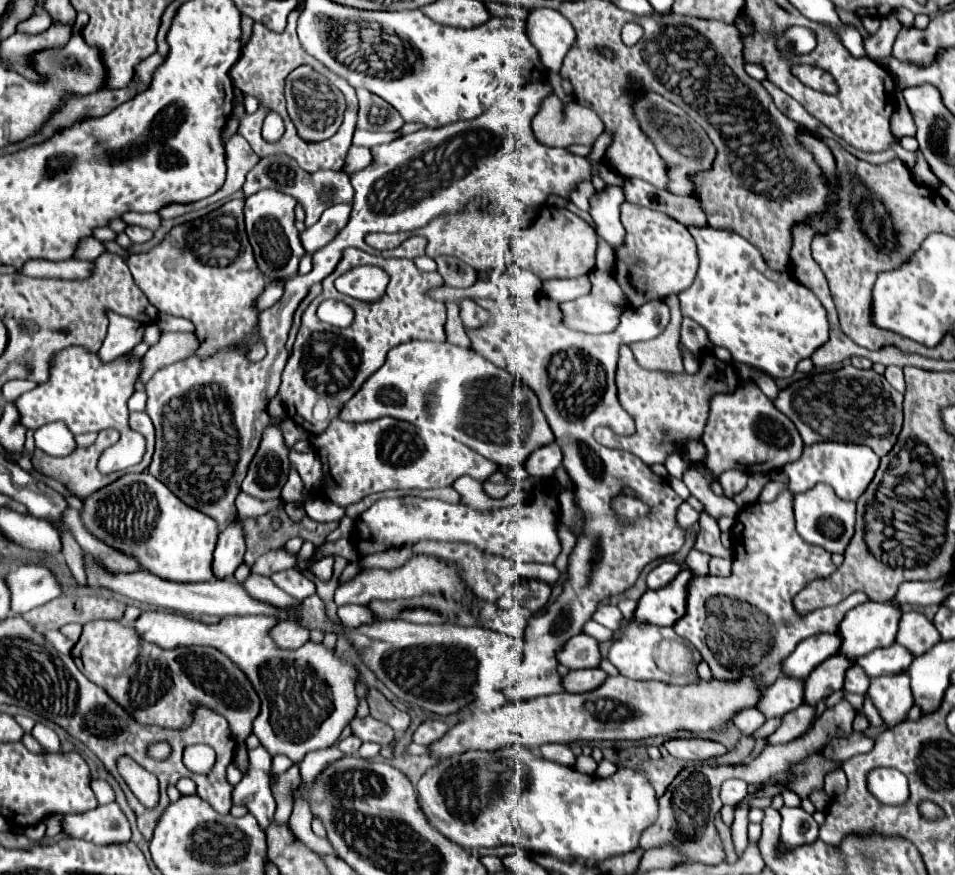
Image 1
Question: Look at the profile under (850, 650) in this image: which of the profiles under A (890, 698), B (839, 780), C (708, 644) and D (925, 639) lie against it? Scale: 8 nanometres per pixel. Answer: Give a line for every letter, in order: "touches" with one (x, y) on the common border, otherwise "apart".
A: apart
B: apart
C: touches (847, 612)
D: touches (898, 625)

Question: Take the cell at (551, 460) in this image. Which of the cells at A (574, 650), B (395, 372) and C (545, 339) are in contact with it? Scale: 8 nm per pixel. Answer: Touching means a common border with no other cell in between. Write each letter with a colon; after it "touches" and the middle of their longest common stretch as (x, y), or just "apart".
A: apart
B: touches (536, 450)
C: touches (560, 451)

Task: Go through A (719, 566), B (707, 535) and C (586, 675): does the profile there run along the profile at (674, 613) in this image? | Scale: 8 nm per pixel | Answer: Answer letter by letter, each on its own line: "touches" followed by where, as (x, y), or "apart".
A: apart
B: apart
C: apart

